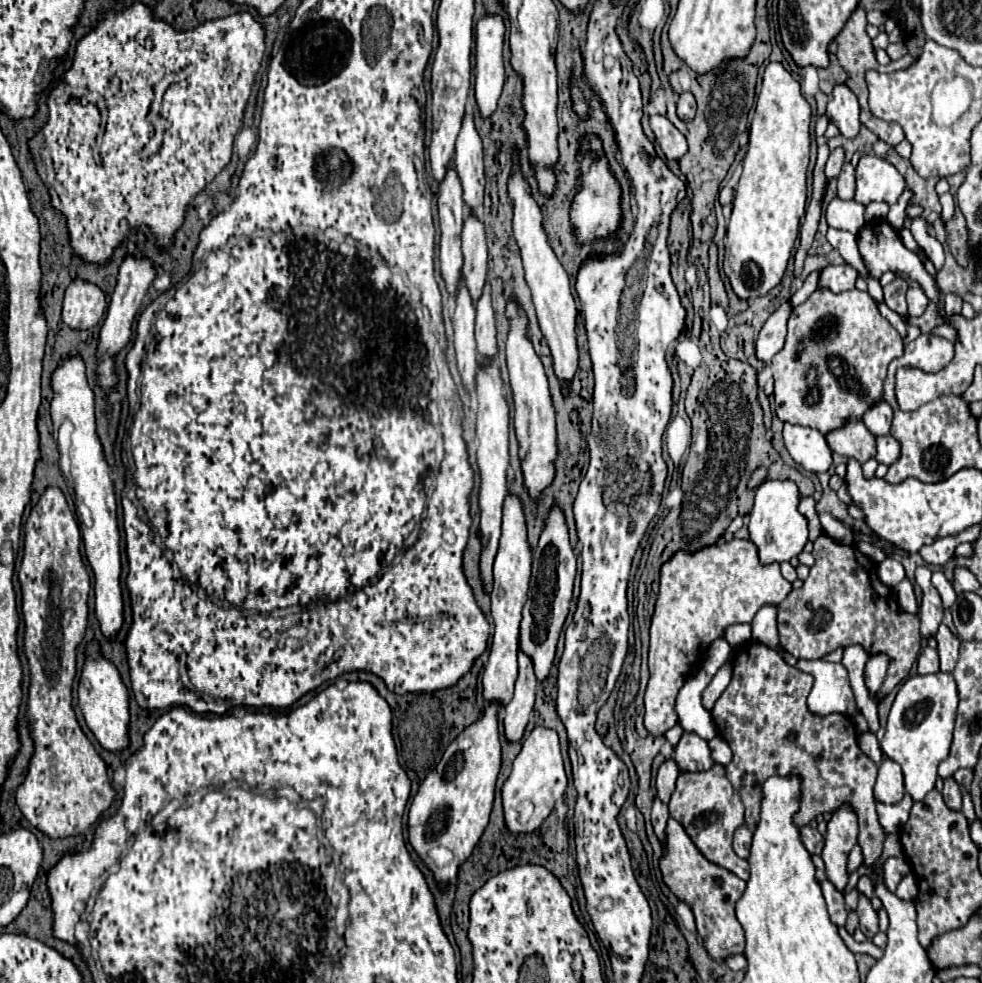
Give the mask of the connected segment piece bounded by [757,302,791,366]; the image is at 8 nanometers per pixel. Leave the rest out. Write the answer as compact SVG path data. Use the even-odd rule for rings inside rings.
M789 302L779 306L769 320L763 324L759 336L757 336L757 358L763 364L771 364L771 358L783 348L785 334L787 334L787 318L791 314Z

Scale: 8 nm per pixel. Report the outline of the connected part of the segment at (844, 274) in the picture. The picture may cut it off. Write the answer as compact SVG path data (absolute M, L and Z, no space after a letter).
M827 266L819 274L817 288L819 290L827 288L827 290L839 294L839 292L855 288L855 280L857 280L855 268L851 268L851 266Z

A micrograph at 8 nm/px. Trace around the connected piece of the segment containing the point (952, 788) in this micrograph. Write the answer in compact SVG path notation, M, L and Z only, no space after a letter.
M945 778L943 798L945 798L945 804L947 804L951 810L961 810L961 790L959 790L955 778Z

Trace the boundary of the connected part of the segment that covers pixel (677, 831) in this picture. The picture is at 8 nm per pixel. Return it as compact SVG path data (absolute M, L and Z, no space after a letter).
M669 818L665 836L667 844L663 846L663 856L659 860L663 882L681 902L689 904L689 908L693 910L697 934L703 940L707 954L713 960L727 960L735 954L743 954L745 934L735 916L735 904L745 892L745 882L737 878L733 872L709 862L697 850L697 846L691 842L691 838L685 834L685 830L677 820Z

